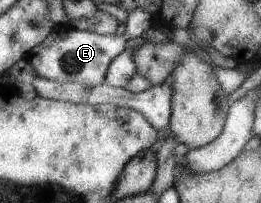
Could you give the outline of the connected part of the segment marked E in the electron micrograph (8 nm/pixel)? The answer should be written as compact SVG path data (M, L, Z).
M54 25L42 43L35 44L24 56L33 73L57 83L71 82L85 87L102 83L108 63L126 48L129 39L124 36L103 35L80 30L70 25Z

